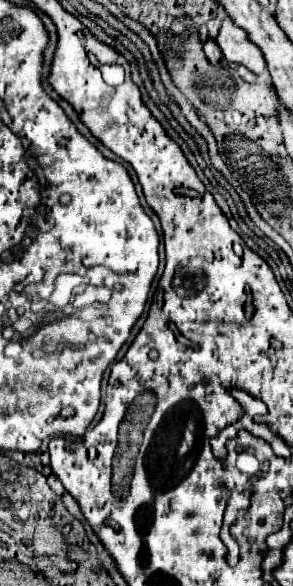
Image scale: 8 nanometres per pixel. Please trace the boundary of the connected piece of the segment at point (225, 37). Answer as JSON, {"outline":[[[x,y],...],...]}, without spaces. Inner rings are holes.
{"outline":[[[228,17],[222,21],[216,45],[226,61],[244,65],[254,75],[266,75],[266,63],[262,61],[262,53],[258,53],[256,45],[250,45],[250,41],[246,41],[242,29],[238,29]]]}

